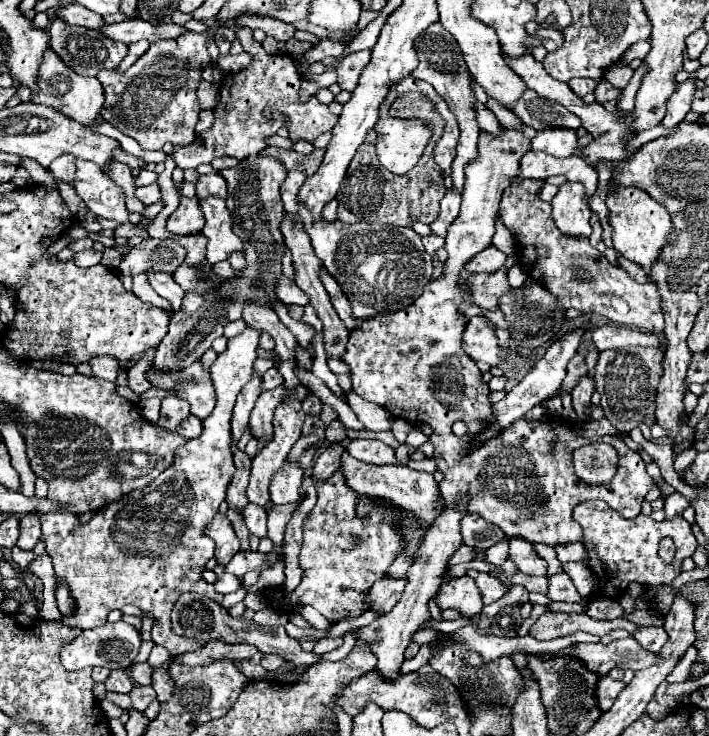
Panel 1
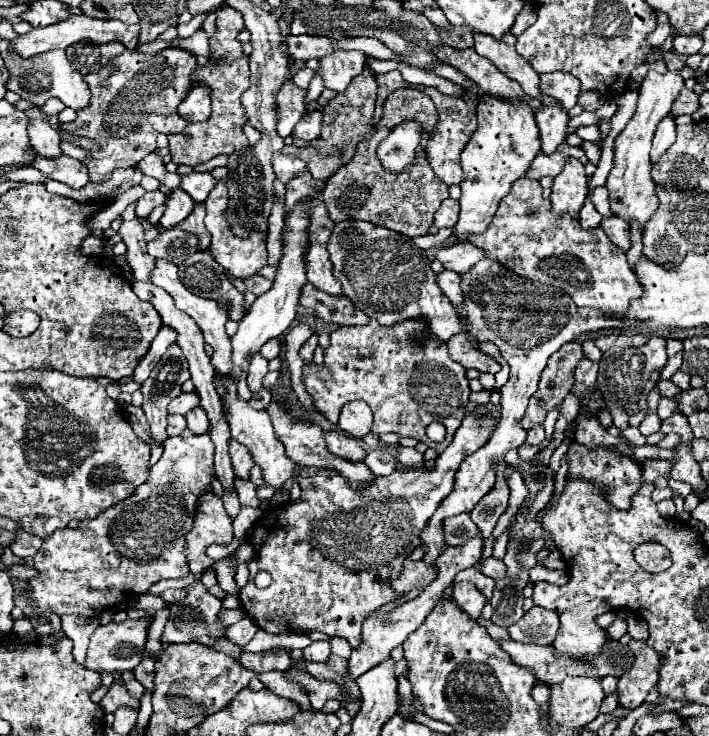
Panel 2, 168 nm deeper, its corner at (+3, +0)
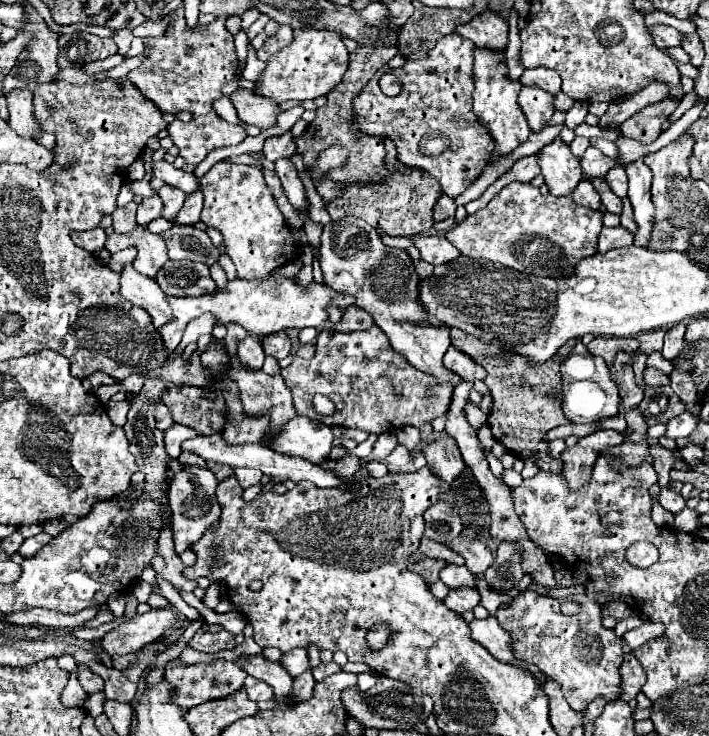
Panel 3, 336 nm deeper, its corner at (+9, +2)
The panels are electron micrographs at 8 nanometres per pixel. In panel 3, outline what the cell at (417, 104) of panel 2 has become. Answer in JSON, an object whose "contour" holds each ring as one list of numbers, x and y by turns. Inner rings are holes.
{"contour":[[385,141,387,149,387,165,393,171,391,181,381,185,347,185,347,191,341,199,331,201,327,205,327,211,333,221,343,219,347,215,359,217,367,221,373,227,385,229,389,235,417,235,417,233,429,233,433,227,433,205,437,197,441,195,441,185,423,169,411,169,411,175,401,175,395,169,397,163,397,151,393,141]]}

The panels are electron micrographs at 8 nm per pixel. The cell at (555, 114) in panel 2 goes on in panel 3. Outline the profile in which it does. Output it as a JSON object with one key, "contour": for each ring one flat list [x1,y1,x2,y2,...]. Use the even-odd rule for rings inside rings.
{"contour":[[523,87,517,101,521,105,521,111,525,113,525,119,531,131,535,133,539,133,545,127,545,123,551,119,551,115,555,113,553,95,537,87]]}

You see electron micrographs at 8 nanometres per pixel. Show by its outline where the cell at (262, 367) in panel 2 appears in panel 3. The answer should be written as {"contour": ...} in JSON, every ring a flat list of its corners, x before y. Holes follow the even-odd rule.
{"contour":[[247,335,245,339,239,341,239,347,237,347,237,355,243,363,249,365,249,369,261,369,263,365,263,359,265,359,265,353,263,353,263,345,259,339]]}

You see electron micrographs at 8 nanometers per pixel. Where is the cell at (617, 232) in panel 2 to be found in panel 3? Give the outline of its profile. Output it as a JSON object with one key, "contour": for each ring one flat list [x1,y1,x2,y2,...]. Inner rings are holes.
{"contour":[[603,227,599,235,599,253,607,253,611,249,633,245,633,233,625,227]]}

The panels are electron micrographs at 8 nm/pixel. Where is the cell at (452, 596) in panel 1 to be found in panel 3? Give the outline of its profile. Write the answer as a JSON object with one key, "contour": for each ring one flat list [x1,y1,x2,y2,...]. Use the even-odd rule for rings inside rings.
{"contour":[[461,587,461,589,451,589,443,603,455,613,463,613,463,611,471,611,475,605,479,605,479,601,481,597,475,587]]}

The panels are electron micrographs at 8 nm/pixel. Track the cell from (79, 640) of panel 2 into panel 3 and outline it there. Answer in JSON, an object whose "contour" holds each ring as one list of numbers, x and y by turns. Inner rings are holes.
{"contour":[[85,667,79,669,79,681,81,681,81,685,85,687,87,695,97,693,97,691,103,691,103,681,101,681,101,677,97,677,95,673,91,673,91,671,85,669]]}

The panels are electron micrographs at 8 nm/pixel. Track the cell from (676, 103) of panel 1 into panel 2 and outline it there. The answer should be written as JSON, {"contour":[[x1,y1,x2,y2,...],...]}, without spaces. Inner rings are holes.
{"contour":[[667,115,661,119,661,123,657,125,657,131,655,131,655,137,653,137,653,149,651,149,651,161,655,163,675,141,675,117,673,115]]}

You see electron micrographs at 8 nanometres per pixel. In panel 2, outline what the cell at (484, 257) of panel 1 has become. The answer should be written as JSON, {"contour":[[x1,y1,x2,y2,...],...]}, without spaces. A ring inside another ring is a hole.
{"contour":[[469,241,467,243,455,243,451,247,443,247,437,251,437,259,443,263,443,267,451,269,455,273,461,273,461,275,471,271,471,267,485,257,487,257,487,253,481,251,479,247,471,245]]}

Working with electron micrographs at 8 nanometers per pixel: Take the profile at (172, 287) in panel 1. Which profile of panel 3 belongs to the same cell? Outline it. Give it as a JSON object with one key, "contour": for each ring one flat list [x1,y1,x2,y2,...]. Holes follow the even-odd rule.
{"contour":[[127,203,125,207,117,207,111,217,113,217,113,229,117,233,131,233,135,227,137,227,137,221,135,221,135,209,137,209,137,203]]}

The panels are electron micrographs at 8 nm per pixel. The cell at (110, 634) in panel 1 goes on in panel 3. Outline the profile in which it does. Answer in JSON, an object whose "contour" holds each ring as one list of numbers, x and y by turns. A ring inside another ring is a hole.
{"contour":[[151,609,145,615,135,615,129,623,107,633,99,647,107,655,129,655,137,653,147,643,153,643,167,635,169,629,177,627,177,615,173,609]]}

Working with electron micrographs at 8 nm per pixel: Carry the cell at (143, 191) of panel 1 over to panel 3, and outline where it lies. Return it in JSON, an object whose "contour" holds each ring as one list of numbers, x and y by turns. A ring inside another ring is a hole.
{"contour":[[153,195,153,197,145,197,143,203,137,207,137,223,139,225,149,225,153,219,161,217,161,197]]}

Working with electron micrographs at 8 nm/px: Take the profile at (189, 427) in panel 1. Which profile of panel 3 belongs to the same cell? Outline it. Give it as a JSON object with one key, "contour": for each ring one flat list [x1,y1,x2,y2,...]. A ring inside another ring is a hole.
{"contour":[[157,401,157,405,155,405,157,409,155,409,155,421,157,421,157,429,161,429,161,431,167,431,171,425,173,425,173,419,171,419,171,413,169,413,169,409,161,403,161,401]]}

